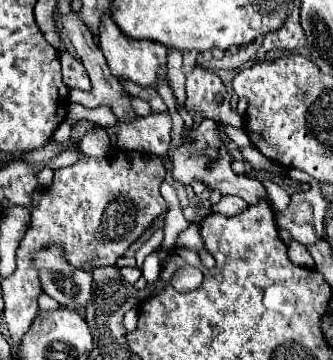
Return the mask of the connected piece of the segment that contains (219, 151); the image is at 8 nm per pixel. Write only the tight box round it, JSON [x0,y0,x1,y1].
[171,118,269,204]

